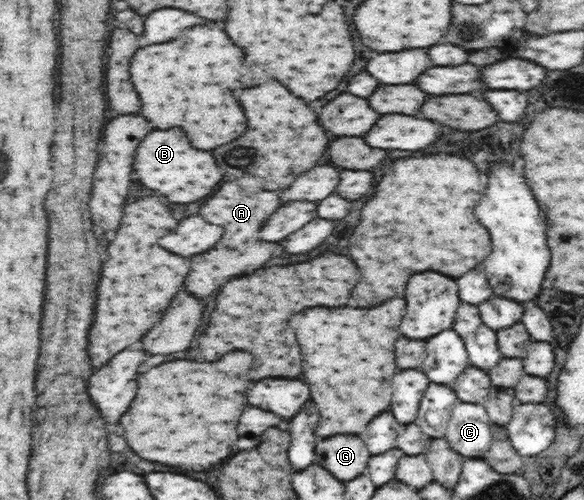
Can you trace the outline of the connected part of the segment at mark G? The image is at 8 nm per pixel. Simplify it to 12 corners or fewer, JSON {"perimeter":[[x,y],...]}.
{"perimeter":[[339,434],[317,442],[317,460],[339,480],[365,472],[361,438]]}

